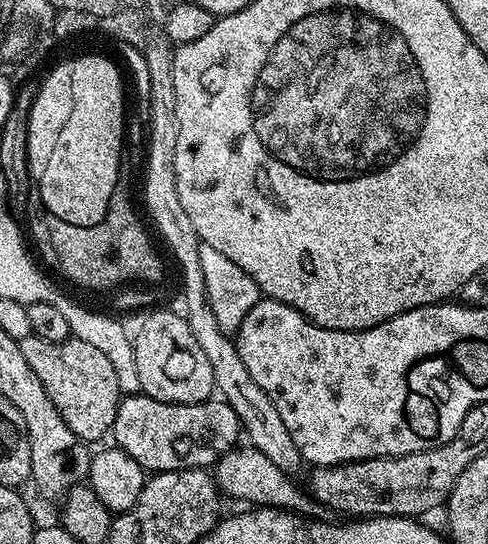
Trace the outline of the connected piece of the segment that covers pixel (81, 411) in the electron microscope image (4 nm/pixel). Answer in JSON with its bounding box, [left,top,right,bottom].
[19,335,121,442]

